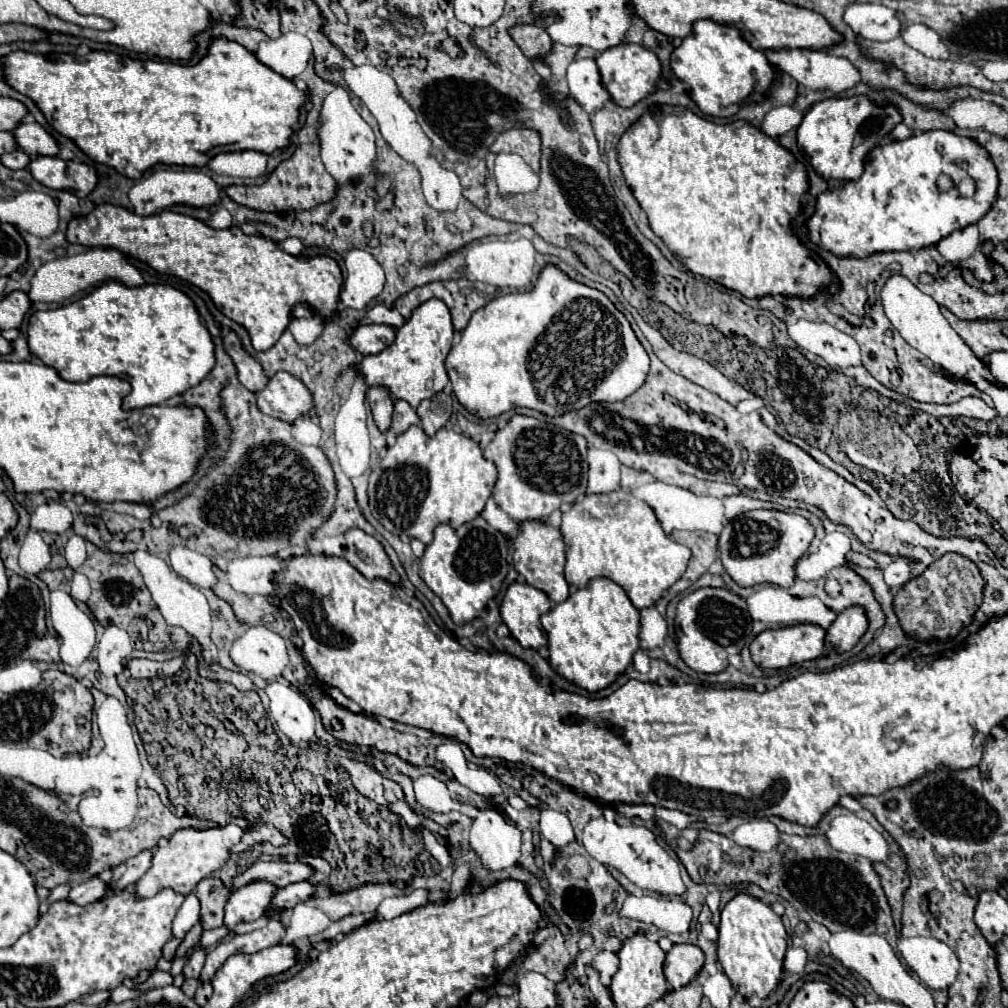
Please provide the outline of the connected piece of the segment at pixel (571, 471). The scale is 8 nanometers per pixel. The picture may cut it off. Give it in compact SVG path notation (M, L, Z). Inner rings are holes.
M513 416L503 430L497 430L491 444L483 450L483 456L497 466L497 482L493 486L495 504L509 514L515 522L525 520L543 520L551 512L559 510L561 504L575 502L587 488L587 442L583 436L565 432L555 424L541 422L529 416Z

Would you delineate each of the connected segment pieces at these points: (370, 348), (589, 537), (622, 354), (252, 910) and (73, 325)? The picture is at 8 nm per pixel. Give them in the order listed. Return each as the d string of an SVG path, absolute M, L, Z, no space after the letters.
M361 324L351 332L351 346L363 356L385 350L395 340L395 328L387 324Z
M615 490L601 496L585 496L581 502L573 504L567 512L563 512L563 522L559 530L563 534L567 556L565 580L575 588L585 588L591 578L609 578L627 592L629 600L637 610L653 606L661 598L661 594L683 576L691 556L689 548L669 540L669 536L657 524L657 516L653 516L653 510L643 500L635 498L629 490Z
M547 264L539 278L537 278L537 284L531 292L517 292L517 294L505 294L505 296L499 296L495 300L491 300L487 306L479 308L469 324L463 328L461 332L461 340L459 344L455 344L445 360L445 368L447 368L447 374L449 374L449 380L453 384L453 394L457 396L457 400L461 402L461 406L471 412L473 416L479 416L479 418L493 418L493 416L499 416L511 408L533 408L537 412L543 412L545 416L561 416L569 410L577 410L577 408L583 408L591 402L617 402L617 400L625 400L627 396L631 396L637 388L641 388L641 384L645 382L647 378L647 372L649 372L649 356L645 354L643 346L639 344L639 340L635 338L629 322L625 320L625 316L607 300L607 296L595 288L589 288L585 284L579 284L571 278L567 278L557 266L553 264Z
M259 880L257 884L247 884L245 888L231 892L225 904L223 924L227 928L233 928L239 922L257 920L269 908L273 892L277 892L277 888L273 888L273 884L265 884L265 880Z
M107 280L81 300L47 312L33 312L27 326L27 344L33 356L37 356L45 366L55 368L67 382L87 382L93 376L117 376L127 380L131 384L131 392L123 398L123 410L161 404L183 394L199 384L215 366L211 336L201 324L193 302L181 290L163 284L129 288Z

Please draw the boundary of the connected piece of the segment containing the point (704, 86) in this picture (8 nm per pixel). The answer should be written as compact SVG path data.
M711 20L693 22L691 34L685 36L683 42L671 52L671 68L681 82L689 84L689 96L703 114L725 116L725 118L733 116L739 110L739 102L743 102L751 92L755 92L755 90L765 92L773 84L773 76L775 76L773 66L769 64L769 60L765 58L763 52L749 48L749 44L745 44L745 40L741 40L741 36L737 36L737 32L733 32L733 28L713 24Z

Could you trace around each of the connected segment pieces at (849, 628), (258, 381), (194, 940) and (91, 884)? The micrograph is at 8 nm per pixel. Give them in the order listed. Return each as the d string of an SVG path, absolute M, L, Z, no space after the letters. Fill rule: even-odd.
M857 606L847 608L827 628L825 644L833 644L839 652L849 652L859 642L859 638L865 634L865 630L867 630L865 612L861 612L861 608Z
M229 332L225 338L223 338L223 348L225 352L231 356L235 368L237 368L237 378L239 382L251 390L251 392L261 392L261 388L265 388L265 380L267 376L263 374L263 368L261 364L257 364L255 358L251 358L243 348L241 348L241 342L237 340L235 332Z
M199 922L199 924L195 924L195 926L185 934L185 938L181 940L181 944L179 944L179 948L177 948L173 960L175 960L175 958L185 958L187 952L199 944L201 934L203 934L203 926L201 926L201 922Z
M97 876L93 880L85 880L81 884L73 884L69 894L67 894L67 900L77 904L77 906L87 906L91 902L95 902L97 898L107 898L111 894L115 894L117 890L111 890L107 886L107 882L99 880Z

